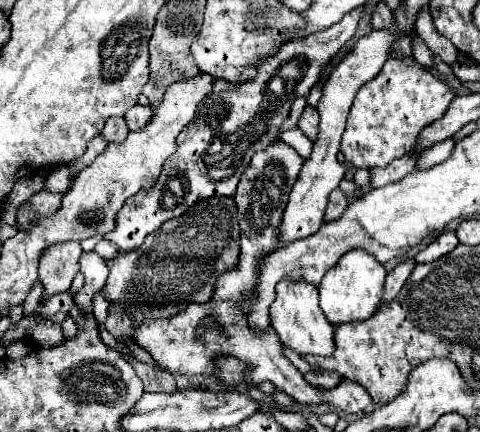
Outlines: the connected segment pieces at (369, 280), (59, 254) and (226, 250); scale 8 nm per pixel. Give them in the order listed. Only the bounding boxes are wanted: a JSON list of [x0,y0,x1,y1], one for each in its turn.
[[318,251,386,327],[38,241,82,297],[102,197,238,309]]

